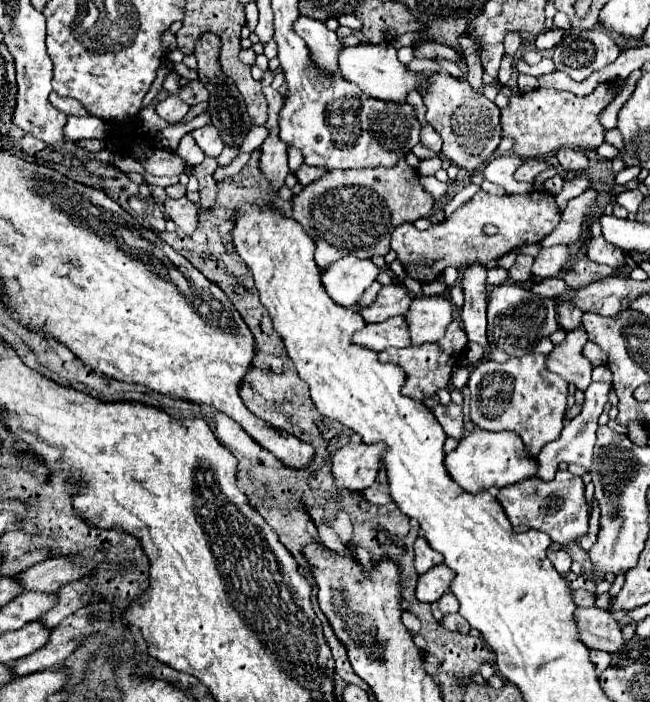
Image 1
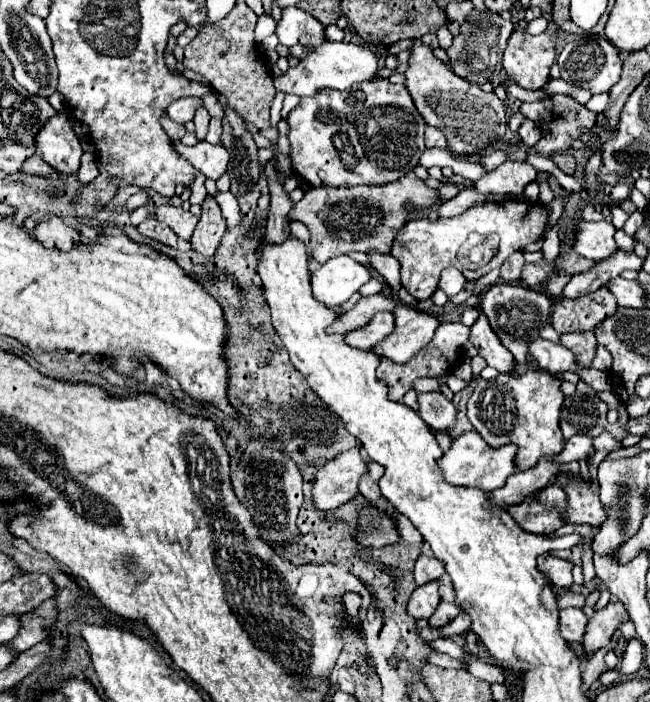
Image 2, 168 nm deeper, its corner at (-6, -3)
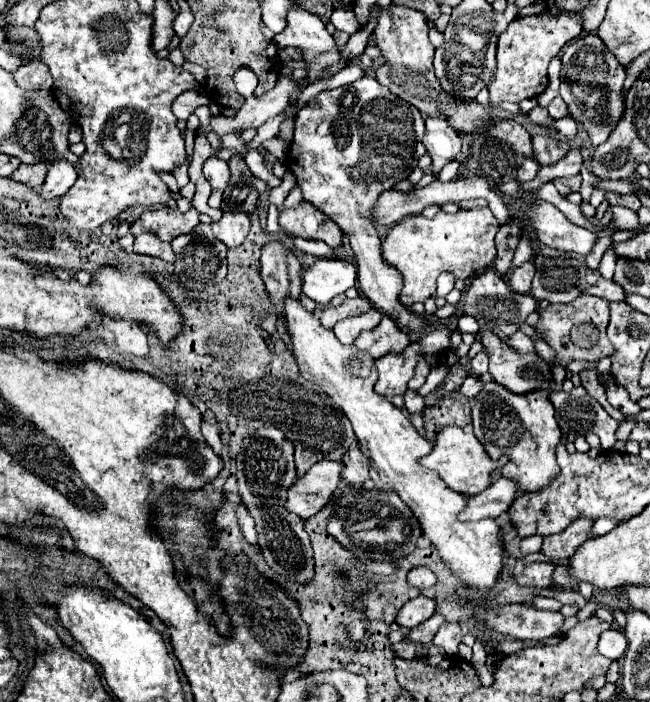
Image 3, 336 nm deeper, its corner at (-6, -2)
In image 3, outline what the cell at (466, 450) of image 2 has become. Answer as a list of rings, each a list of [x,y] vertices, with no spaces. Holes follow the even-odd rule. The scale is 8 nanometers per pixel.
[[[448,426],[438,432],[436,442],[434,442],[434,450],[428,456],[424,456],[420,464],[436,470],[440,474],[440,478],[452,490],[462,492],[462,494],[470,494],[470,496],[486,490],[492,484],[494,470],[496,470],[496,462],[488,456],[488,452],[480,444],[480,440],[474,434],[468,434],[456,426]]]

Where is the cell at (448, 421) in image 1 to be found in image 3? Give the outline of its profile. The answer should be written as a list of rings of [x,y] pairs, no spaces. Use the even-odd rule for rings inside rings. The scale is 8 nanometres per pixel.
[[[408,390],[408,392],[404,394],[404,402],[406,402],[406,410],[408,410],[410,414],[422,414],[424,408],[426,408],[424,396],[420,396],[420,394],[414,392],[414,390]]]

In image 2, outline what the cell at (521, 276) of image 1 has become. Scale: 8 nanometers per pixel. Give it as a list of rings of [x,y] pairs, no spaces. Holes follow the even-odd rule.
[[[516,251],[516,253],[512,253],[512,255],[502,263],[502,267],[500,267],[500,277],[502,277],[504,281],[508,281],[508,283],[514,283],[514,281],[520,279],[522,267],[524,267],[524,257],[522,257],[520,251]]]

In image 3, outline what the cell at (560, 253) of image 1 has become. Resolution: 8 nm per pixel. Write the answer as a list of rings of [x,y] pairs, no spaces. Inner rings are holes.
[[[526,262],[518,268],[514,268],[508,276],[508,284],[512,290],[516,292],[530,292],[530,286],[532,286],[532,278],[536,274],[536,268],[532,262]]]

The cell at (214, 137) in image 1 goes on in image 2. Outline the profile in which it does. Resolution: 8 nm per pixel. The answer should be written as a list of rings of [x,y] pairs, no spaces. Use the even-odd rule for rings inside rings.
[[[180,141],[176,143],[176,149],[182,157],[186,157],[200,173],[204,173],[208,179],[218,181],[226,173],[228,165],[228,151],[222,145],[210,145],[208,141],[200,141],[194,147],[186,147]]]

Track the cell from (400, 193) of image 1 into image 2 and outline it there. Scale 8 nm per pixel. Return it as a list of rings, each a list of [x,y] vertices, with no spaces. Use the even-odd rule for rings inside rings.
[[[412,171],[406,173],[402,179],[380,185],[380,187],[366,187],[366,185],[356,185],[356,187],[312,187],[304,193],[304,197],[292,207],[288,213],[290,221],[300,221],[308,227],[310,231],[310,253],[312,257],[322,265],[330,257],[346,255],[350,251],[380,251],[380,253],[390,253],[390,245],[396,237],[396,233],[402,229],[402,225],[408,221],[410,213],[404,209],[406,203],[412,203],[418,209],[428,209],[438,201],[438,195],[434,189],[428,189],[424,181],[420,181]]]

